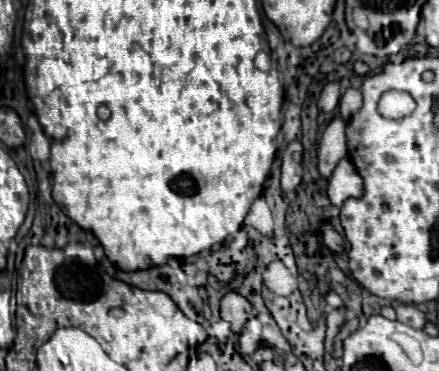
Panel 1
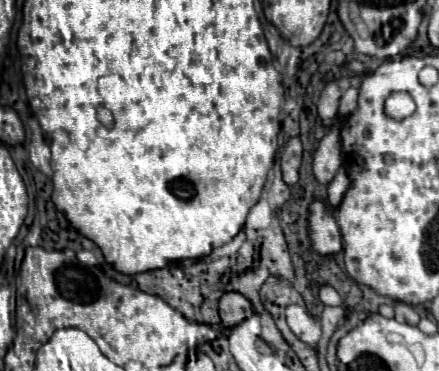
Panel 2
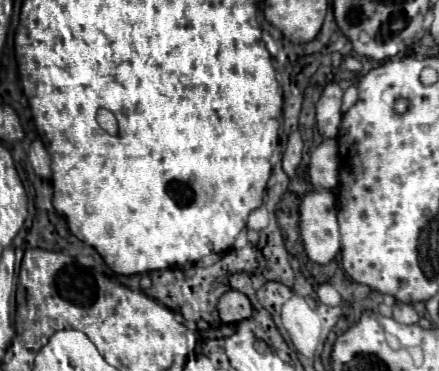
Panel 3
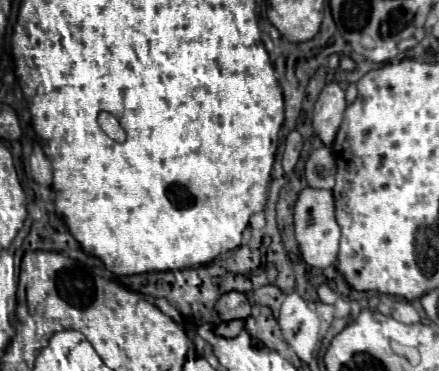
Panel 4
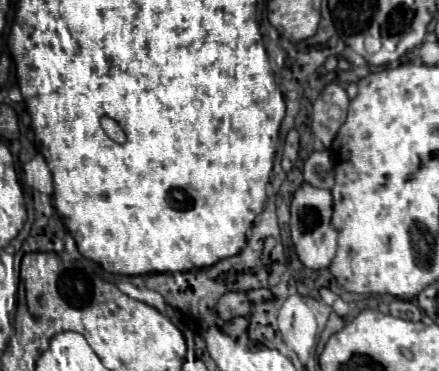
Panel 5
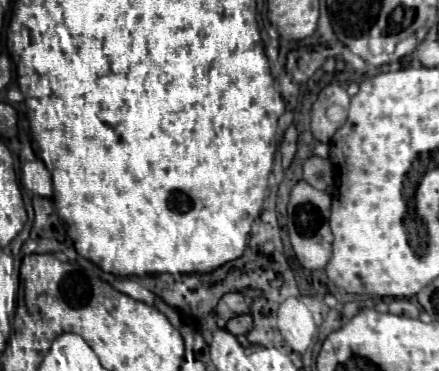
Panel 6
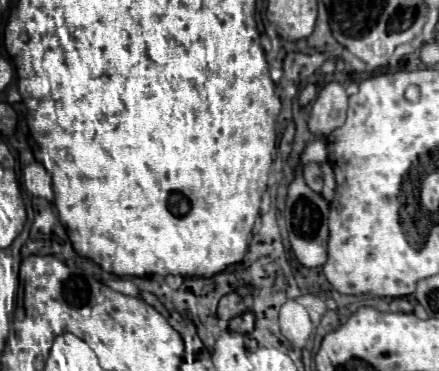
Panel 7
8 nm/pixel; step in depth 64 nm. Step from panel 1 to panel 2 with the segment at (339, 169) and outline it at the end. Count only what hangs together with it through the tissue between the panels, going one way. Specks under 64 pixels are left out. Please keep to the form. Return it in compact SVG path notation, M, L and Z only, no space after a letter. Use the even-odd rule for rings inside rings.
M340 168L338 176L336 176L336 178L330 182L330 186L328 186L328 200L330 200L330 204L332 204L334 208L340 204L344 192L346 192L346 188L348 188L348 184L350 184L350 182L348 182L346 170Z

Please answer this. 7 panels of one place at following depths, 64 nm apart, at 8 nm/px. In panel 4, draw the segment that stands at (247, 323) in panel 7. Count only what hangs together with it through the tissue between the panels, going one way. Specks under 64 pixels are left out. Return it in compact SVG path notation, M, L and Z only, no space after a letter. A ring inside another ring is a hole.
M230 320L230 322L222 322L220 326L214 328L216 334L224 336L224 338L236 338L242 330L244 330L244 320Z

